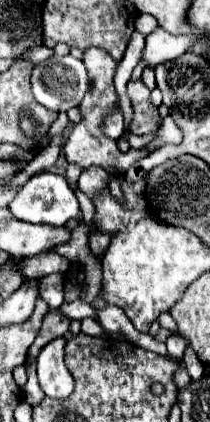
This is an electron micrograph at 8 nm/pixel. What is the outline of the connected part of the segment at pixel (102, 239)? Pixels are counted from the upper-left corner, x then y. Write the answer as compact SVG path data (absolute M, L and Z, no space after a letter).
M92 222L87 223L89 234L89 247L94 255L104 254L110 243L110 234L98 234L94 232L94 226Z

